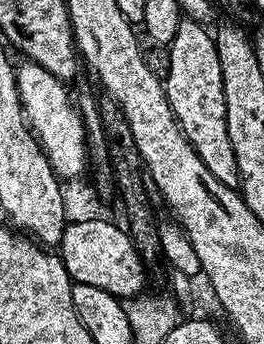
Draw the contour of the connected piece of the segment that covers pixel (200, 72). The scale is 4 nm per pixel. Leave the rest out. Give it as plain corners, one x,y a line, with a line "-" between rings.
181,20
178,35
174,35
172,44
167,46
170,69
168,76
163,78
164,90
186,139
194,151
198,151
202,163
210,167
214,179
226,187
239,190
238,159
234,159
234,143
230,143
230,131
226,123
222,63
218,63
215,36
204,29
207,28
199,21

